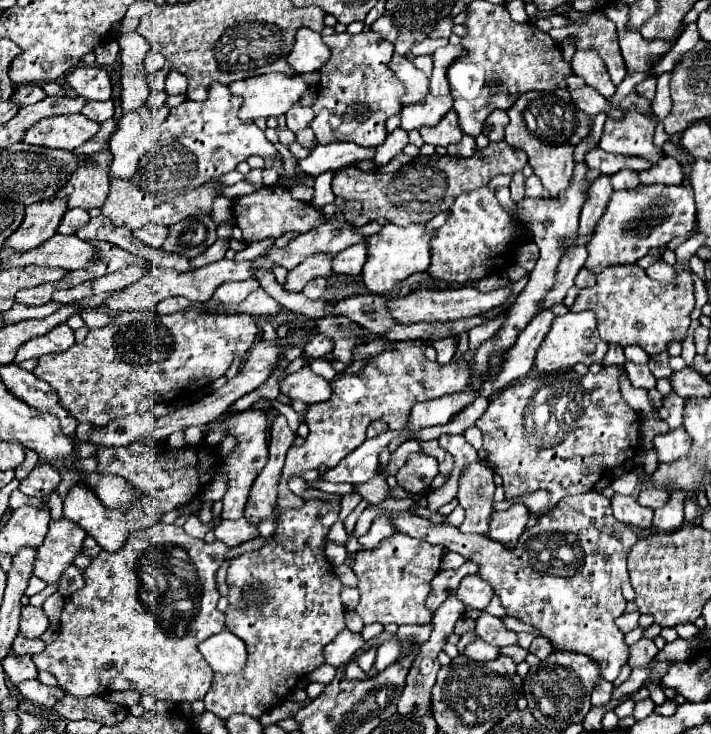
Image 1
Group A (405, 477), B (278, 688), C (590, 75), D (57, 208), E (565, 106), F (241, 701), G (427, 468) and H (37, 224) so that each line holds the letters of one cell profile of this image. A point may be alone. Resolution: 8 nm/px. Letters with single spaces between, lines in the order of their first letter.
A G
B F
C
D H
E

